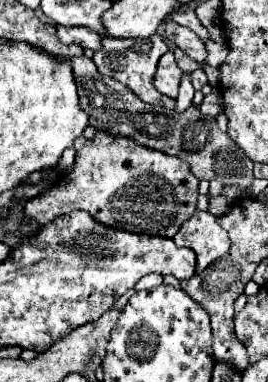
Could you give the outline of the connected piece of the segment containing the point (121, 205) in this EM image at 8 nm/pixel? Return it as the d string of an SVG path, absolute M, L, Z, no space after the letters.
M96 131L94 139L86 141L86 145L78 151L74 169L66 177L60 177L44 195L34 197L26 203L24 213L26 217L34 217L38 225L46 225L52 219L70 213L74 209L88 211L94 219L104 225L112 225L116 229L126 229L140 235L158 235L158 237L174 237L184 221L192 217L196 211L196 197L198 197L198 179L190 173L188 163L160 151L152 151L148 147L138 147L132 139L126 137L112 137L110 133Z

